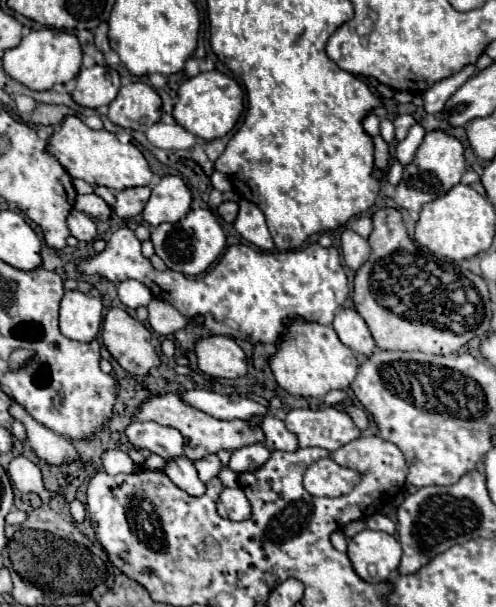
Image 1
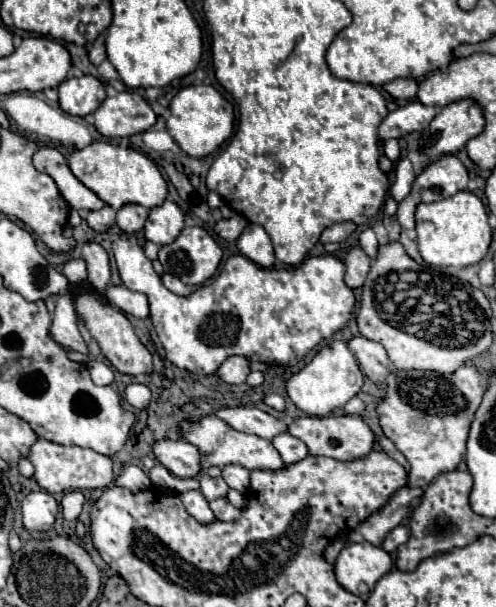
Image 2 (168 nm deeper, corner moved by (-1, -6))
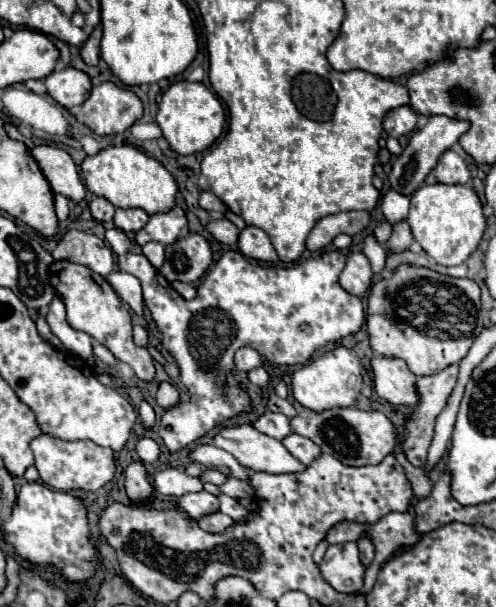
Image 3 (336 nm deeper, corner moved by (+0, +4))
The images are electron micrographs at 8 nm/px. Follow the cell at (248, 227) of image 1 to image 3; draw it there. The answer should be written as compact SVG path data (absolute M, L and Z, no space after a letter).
M246 227L240 233L238 249L248 259L266 261L266 263L278 263L278 255L276 255L276 251L274 251L268 235L262 229L258 229L258 227Z

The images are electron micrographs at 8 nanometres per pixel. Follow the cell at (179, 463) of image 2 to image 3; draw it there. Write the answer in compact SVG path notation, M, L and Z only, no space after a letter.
M200 445L196 451L190 453L190 457L198 463L202 463L204 467L208 469L214 469L214 471L220 471L224 473L226 477L232 477L232 479L240 479L240 481L250 481L250 475L252 475L252 469L240 465L230 453L214 447L214 445Z

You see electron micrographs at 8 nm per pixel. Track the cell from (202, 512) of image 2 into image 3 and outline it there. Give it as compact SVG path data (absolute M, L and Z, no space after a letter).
M212 513L212 515L208 515L208 517L202 517L200 521L198 521L198 527L200 529L204 529L204 531L208 531L208 533L224 533L226 529L230 529L230 527L234 527L236 523L230 519L230 517L226 517L224 513Z

